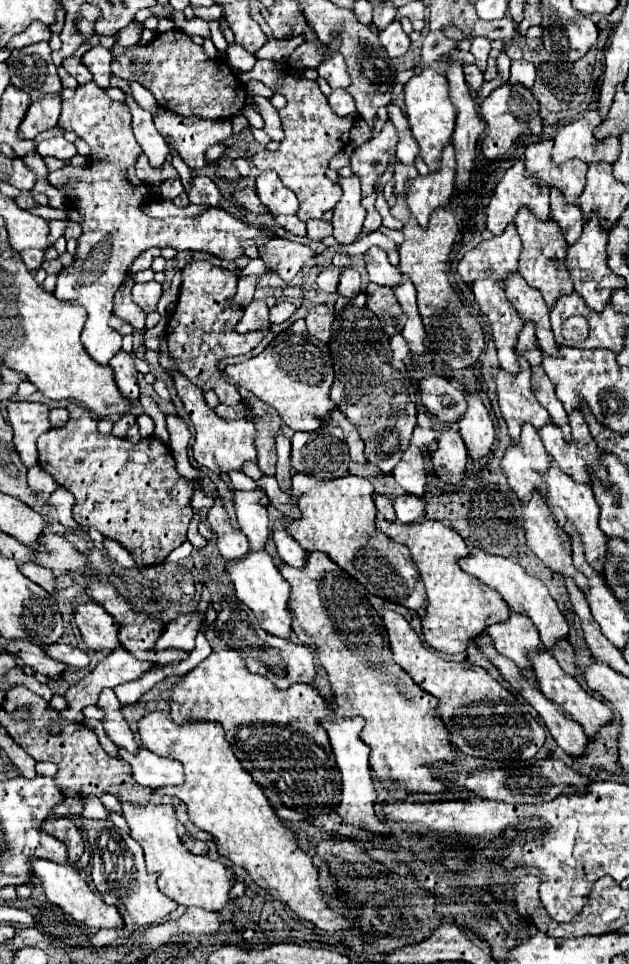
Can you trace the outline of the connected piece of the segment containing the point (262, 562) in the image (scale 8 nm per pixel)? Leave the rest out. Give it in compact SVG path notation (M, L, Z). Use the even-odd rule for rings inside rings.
M250 551L248 557L242 557L240 561L228 561L228 573L232 577L232 583L236 587L236 597L248 607L252 609L256 621L260 623L260 627L276 637L288 639L292 629L292 615L288 613L288 597L290 597L290 585L288 581L280 575L278 567L272 563L272 557L266 551Z

